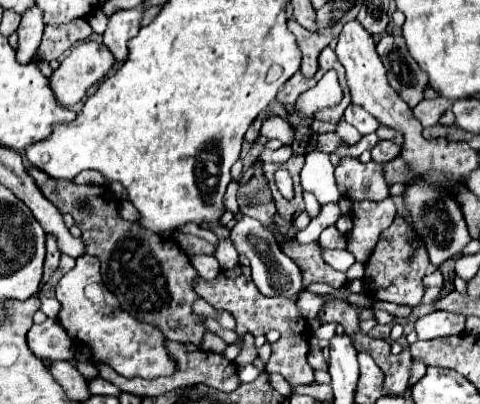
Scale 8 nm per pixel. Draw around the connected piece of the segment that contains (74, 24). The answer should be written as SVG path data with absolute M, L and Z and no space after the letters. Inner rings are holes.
M84 18L72 20L68 24L60 24L60 26L46 26L36 58L46 60L46 62L58 60L58 56L64 50L68 50L72 44L88 38L90 34L92 34L92 28L88 26L88 22Z

